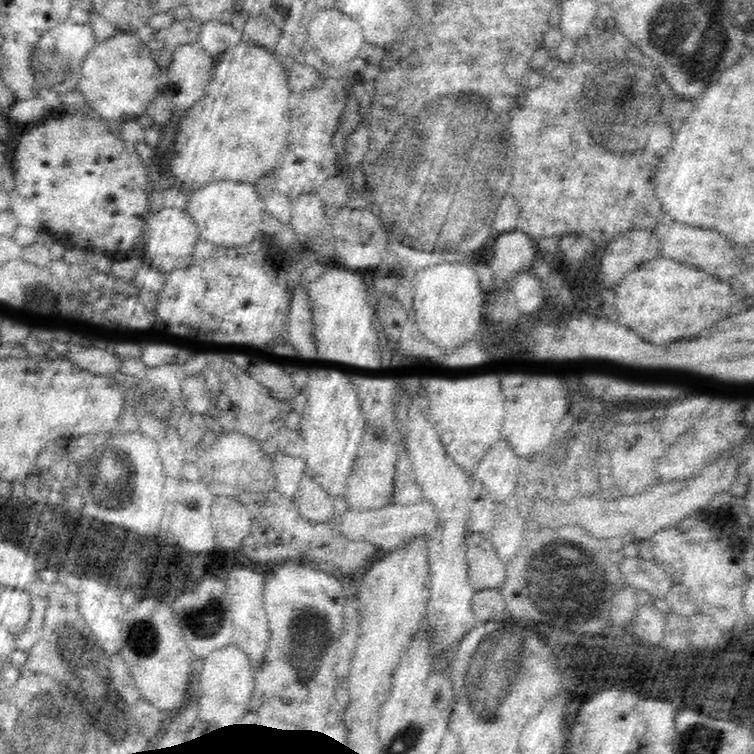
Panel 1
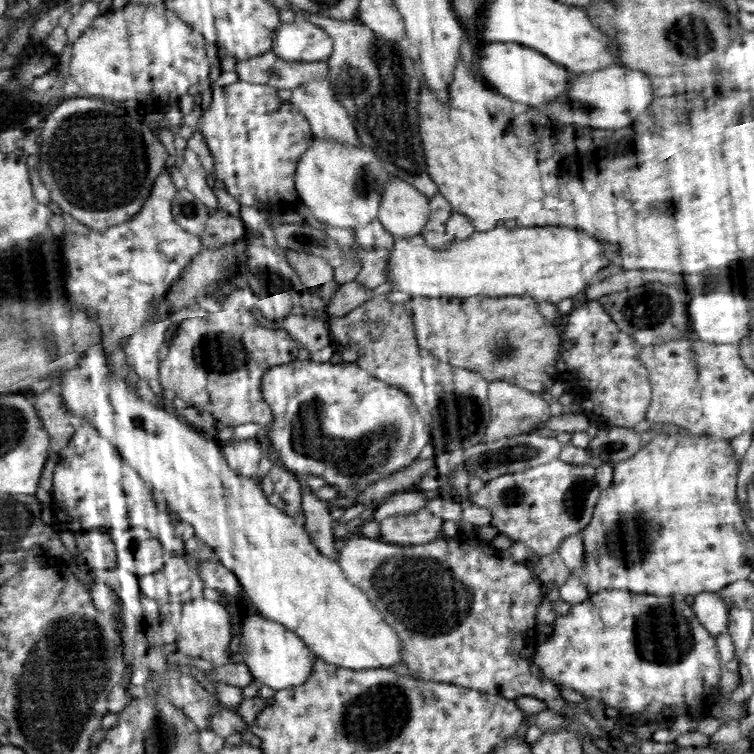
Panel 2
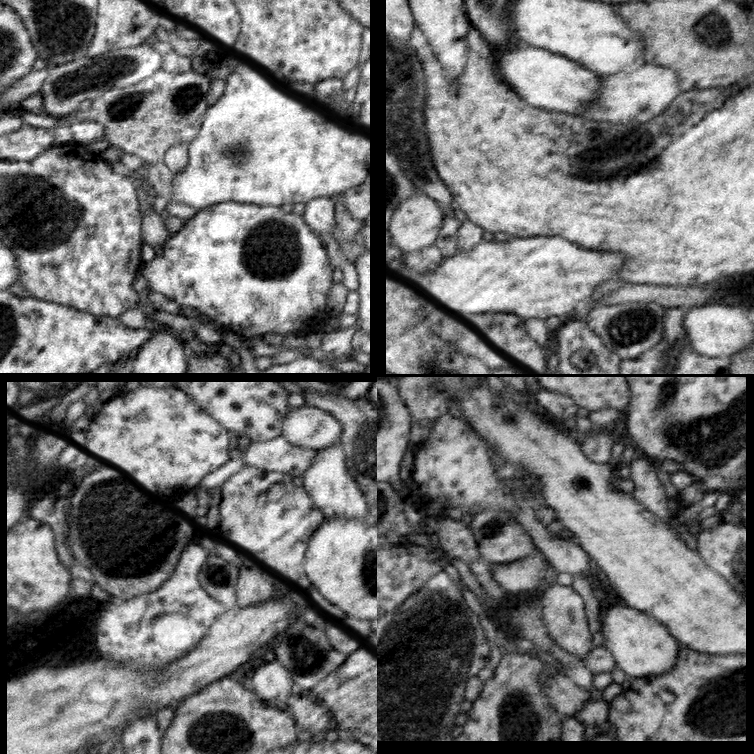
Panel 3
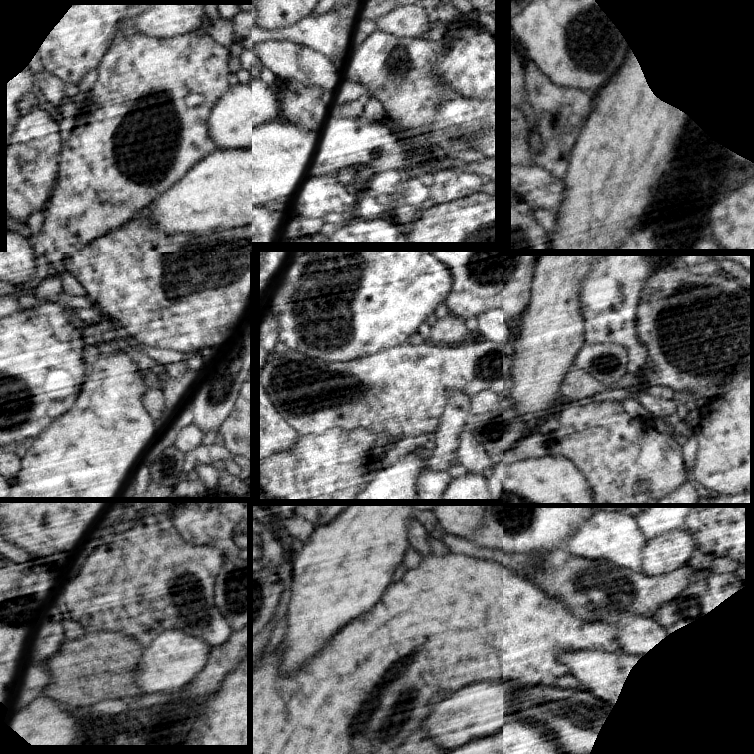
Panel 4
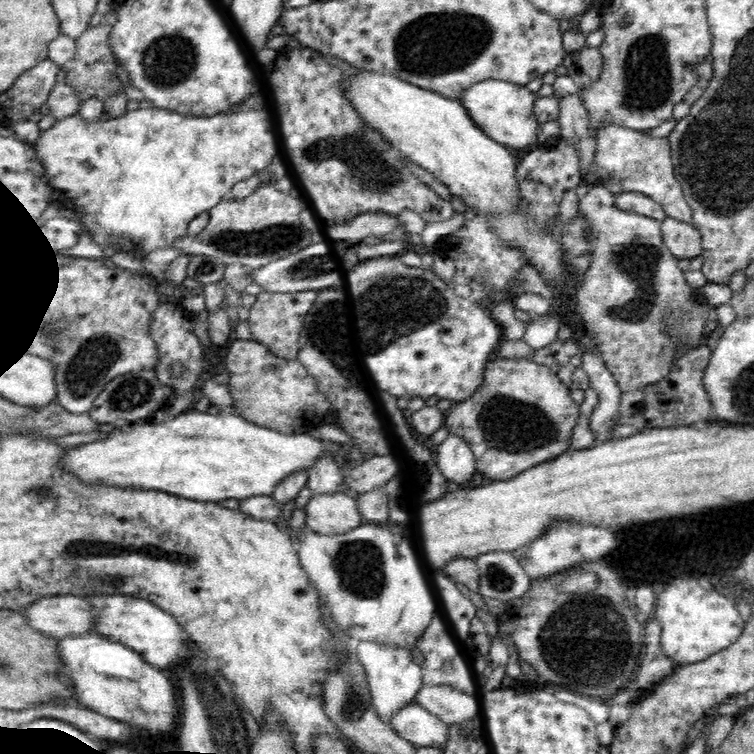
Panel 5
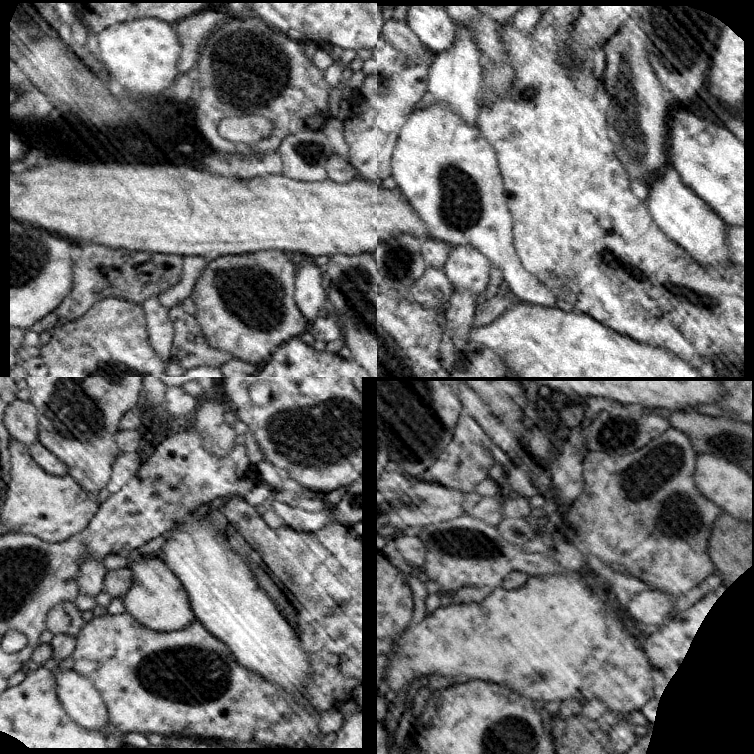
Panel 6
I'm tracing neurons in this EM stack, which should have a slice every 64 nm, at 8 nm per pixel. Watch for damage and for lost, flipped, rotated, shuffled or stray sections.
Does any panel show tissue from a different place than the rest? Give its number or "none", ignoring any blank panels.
1

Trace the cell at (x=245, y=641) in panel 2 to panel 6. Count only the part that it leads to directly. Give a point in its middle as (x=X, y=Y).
(x=157, y=599)

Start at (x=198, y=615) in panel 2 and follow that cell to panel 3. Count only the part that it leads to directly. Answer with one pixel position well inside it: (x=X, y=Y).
(x=564, y=611)

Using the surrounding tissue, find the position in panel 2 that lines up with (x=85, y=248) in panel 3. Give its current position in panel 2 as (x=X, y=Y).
(x=479, y=631)

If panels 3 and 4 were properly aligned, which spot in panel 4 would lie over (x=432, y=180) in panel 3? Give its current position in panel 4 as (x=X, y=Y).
(x=490, y=554)

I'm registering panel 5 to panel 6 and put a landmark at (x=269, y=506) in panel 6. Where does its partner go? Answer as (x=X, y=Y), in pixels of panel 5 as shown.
(x=415, y=226)

